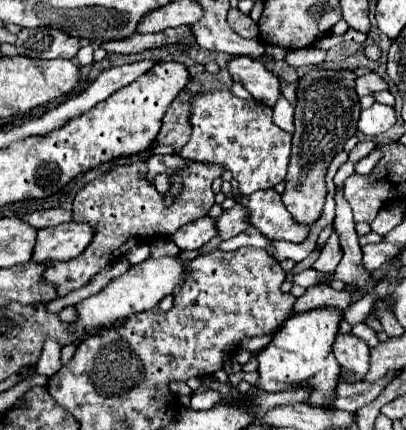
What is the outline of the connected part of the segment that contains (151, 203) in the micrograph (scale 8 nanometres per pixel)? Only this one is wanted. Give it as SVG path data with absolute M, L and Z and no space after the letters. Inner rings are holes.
M171 154L171 156L151 156L145 162L133 162L129 166L119 166L105 174L99 174L93 182L81 188L73 200L73 220L89 222L95 228L93 242L75 260L47 262L45 282L53 284L59 296L65 296L85 286L95 274L99 274L111 262L123 258L131 248L153 240L153 234L169 236L181 226L205 216L209 208L215 204L211 184L217 176L221 176L221 172L223 168L219 166L201 166L201 164L191 166L191 162L185 162L183 158ZM161 172L169 176L179 172L183 176L183 192L173 200L171 206L163 204L163 196L155 190L153 184L153 178ZM139 174L147 174L149 180L141 178Z

